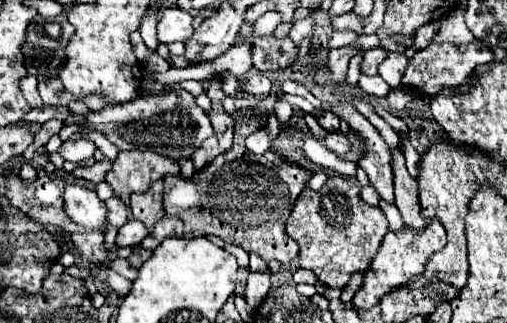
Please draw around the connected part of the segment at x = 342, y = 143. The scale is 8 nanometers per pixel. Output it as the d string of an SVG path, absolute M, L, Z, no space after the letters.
M331 132L325 140L321 140L329 150L333 150L337 156L345 156L351 150L351 142L345 134L339 132Z

